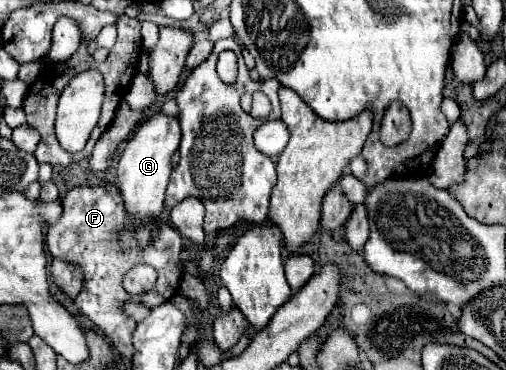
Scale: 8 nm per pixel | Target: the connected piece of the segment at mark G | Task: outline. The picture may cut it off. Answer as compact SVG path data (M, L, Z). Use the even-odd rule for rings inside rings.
M162 112L146 116L134 136L128 140L120 162L118 162L118 188L126 202L130 218L158 218L164 210L164 192L172 172L172 156L180 146L180 124L176 116L166 116Z

